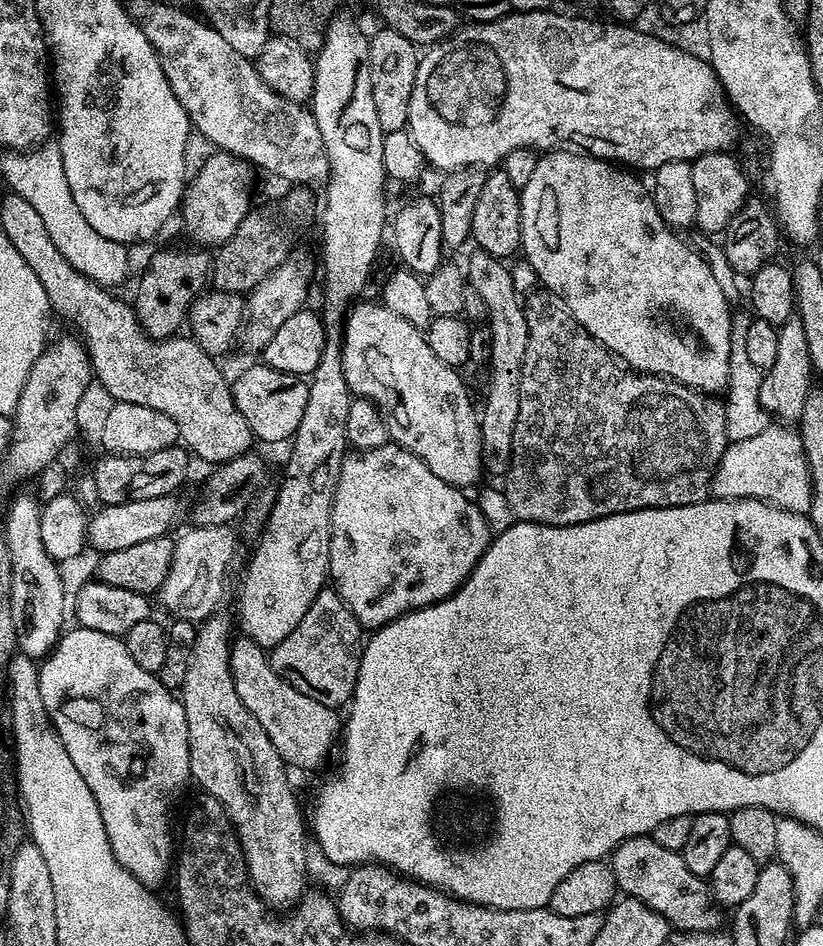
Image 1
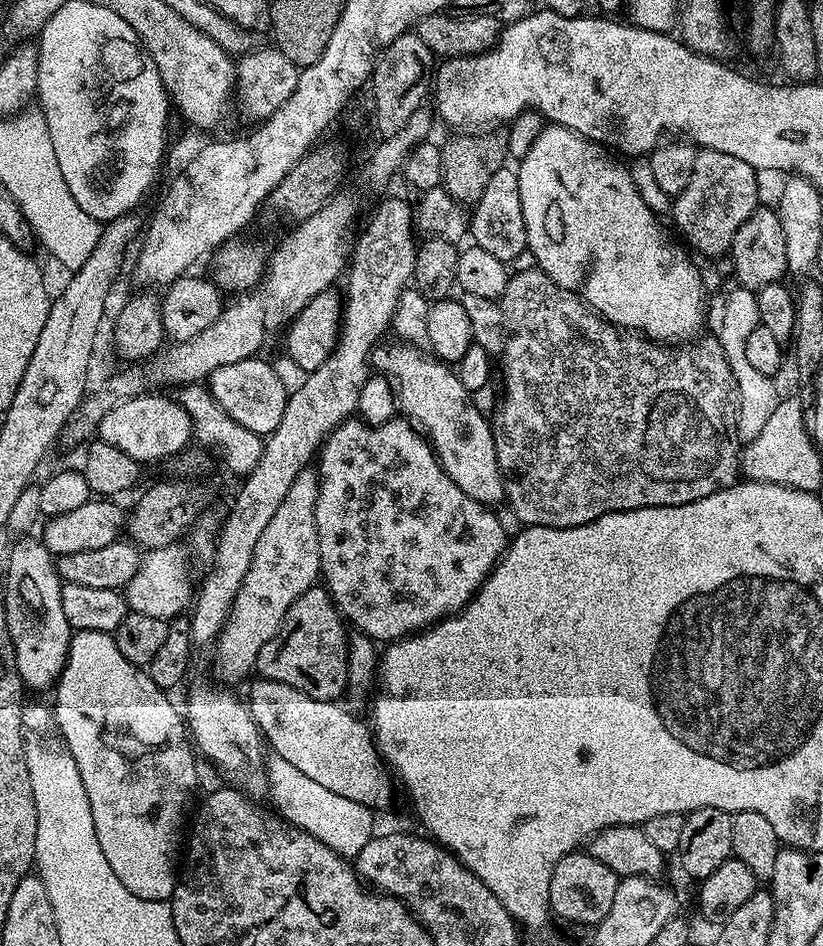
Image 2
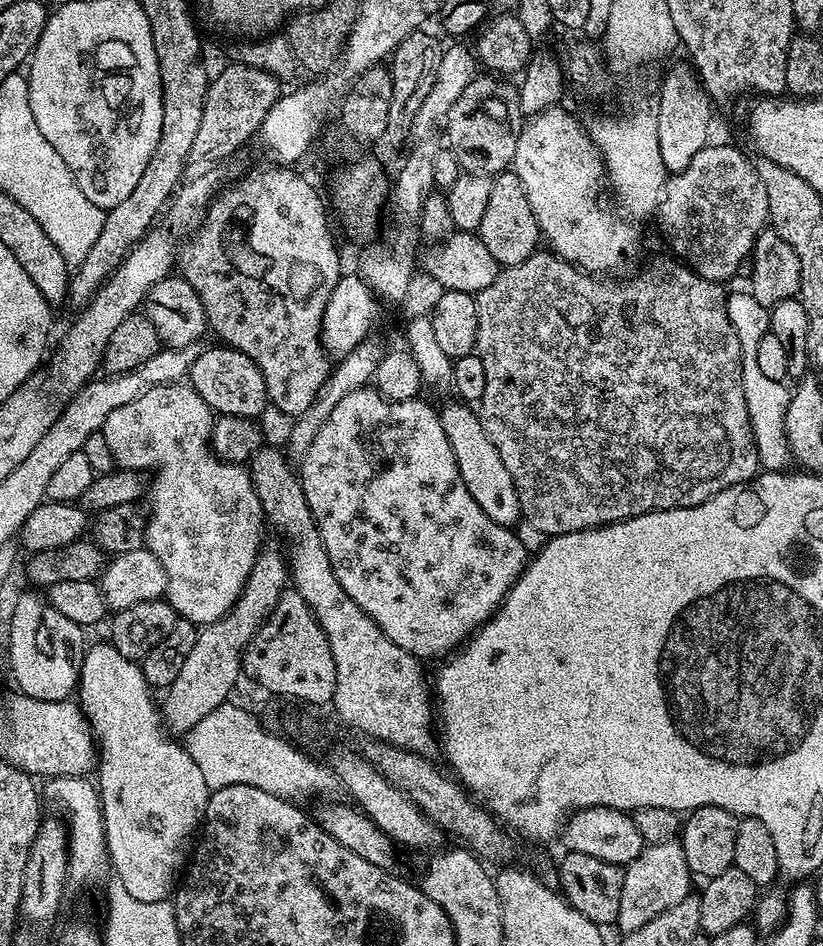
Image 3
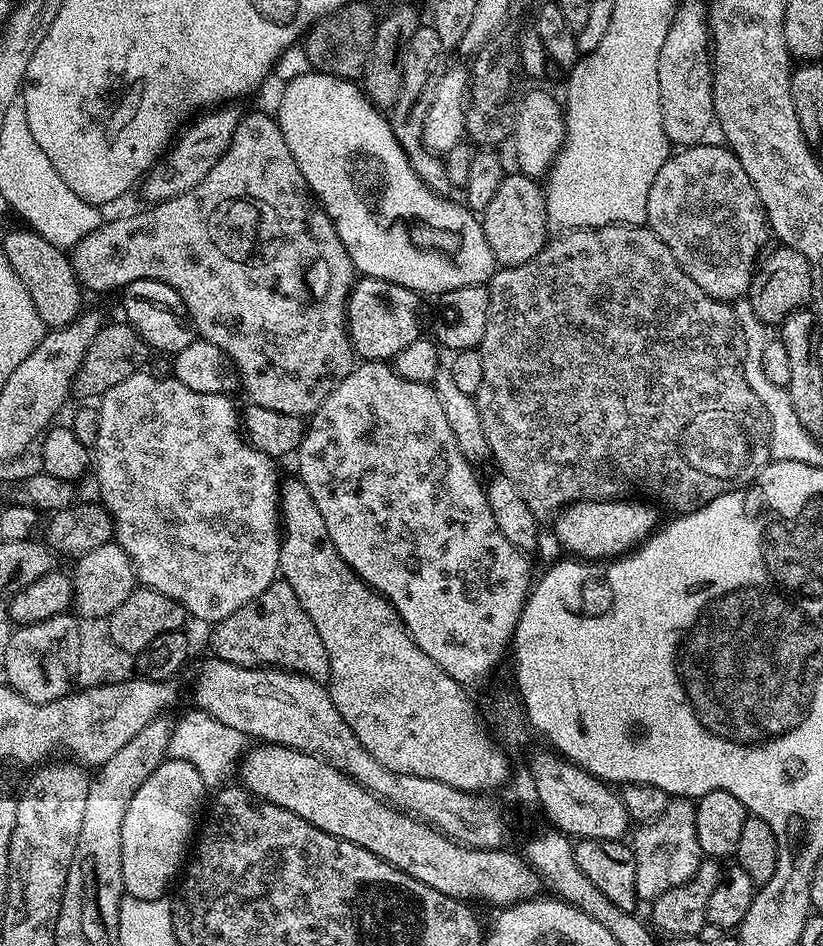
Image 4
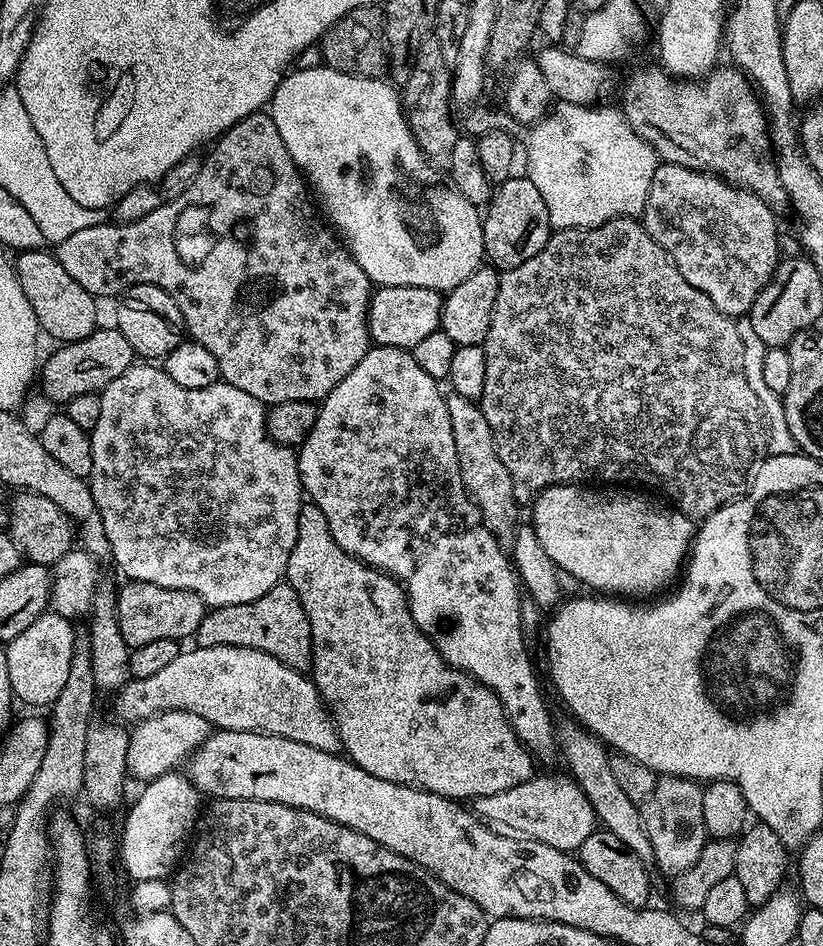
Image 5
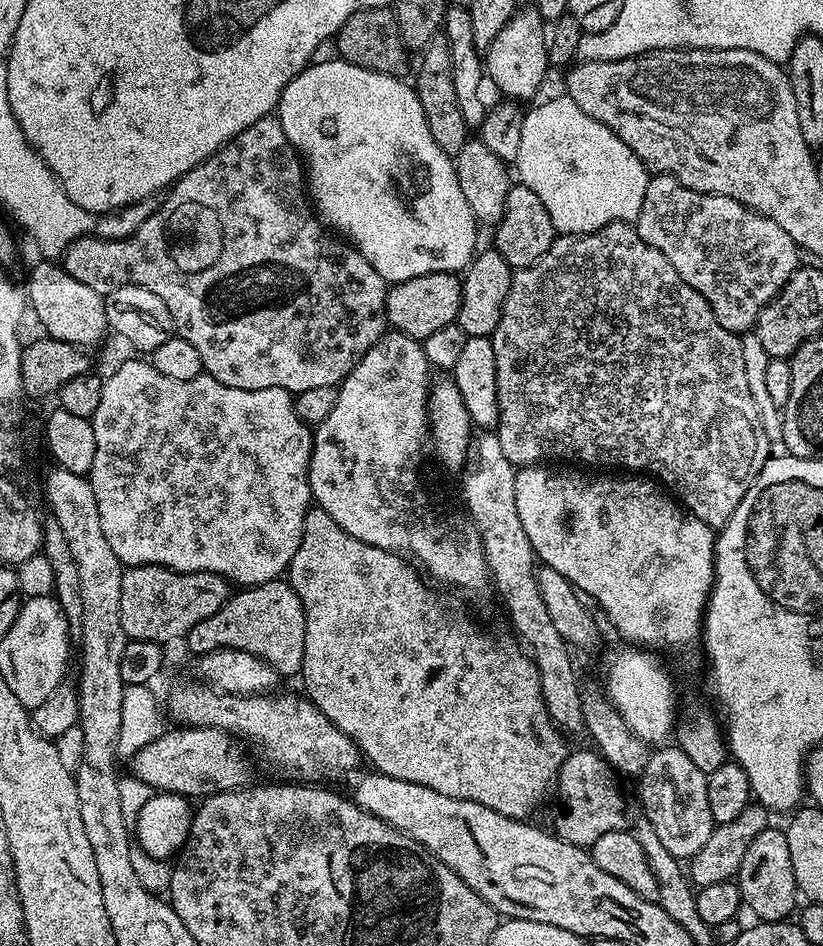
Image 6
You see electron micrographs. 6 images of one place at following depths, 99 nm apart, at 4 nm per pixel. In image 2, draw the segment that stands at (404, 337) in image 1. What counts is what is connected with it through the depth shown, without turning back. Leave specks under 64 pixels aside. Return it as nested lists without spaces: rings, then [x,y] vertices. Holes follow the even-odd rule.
[[[385,343],[383,346],[373,348],[370,364],[377,373],[387,376],[395,385],[399,411],[423,433],[436,451],[440,469],[452,479],[458,490],[462,490],[462,494],[470,494],[470,498],[485,506],[499,505],[505,499],[506,493],[489,417],[487,415],[484,417],[476,409],[476,404],[472,401],[475,399],[466,390],[466,386],[462,386],[462,382],[449,365],[425,354],[421,349],[413,348],[410,344],[395,343],[388,345]]]

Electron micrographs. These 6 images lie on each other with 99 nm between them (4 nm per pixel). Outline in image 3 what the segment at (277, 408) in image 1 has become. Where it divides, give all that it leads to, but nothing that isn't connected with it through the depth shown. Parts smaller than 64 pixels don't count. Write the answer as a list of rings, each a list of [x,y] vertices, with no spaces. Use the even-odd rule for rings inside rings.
[[[216,346],[220,348],[205,347],[194,358],[190,366],[186,380],[192,389],[212,408],[213,413],[224,415],[236,415],[256,418],[259,412],[269,407],[270,401],[266,382],[246,354],[242,354],[237,348],[227,346]]]

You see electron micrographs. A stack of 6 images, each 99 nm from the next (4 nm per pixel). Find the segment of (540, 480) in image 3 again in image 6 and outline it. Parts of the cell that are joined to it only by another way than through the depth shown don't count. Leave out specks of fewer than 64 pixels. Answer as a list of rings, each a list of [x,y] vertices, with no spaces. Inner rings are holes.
[[[623,220],[610,222],[584,236],[557,235],[550,250],[546,250],[546,254],[542,254],[542,258],[538,258],[532,267],[515,269],[510,294],[506,294],[506,302],[502,306],[502,318],[498,318],[498,326],[490,339],[494,346],[494,370],[498,374],[498,422],[494,431],[498,442],[502,442],[506,458],[510,458],[514,465],[540,466],[545,462],[556,462],[552,460],[581,460],[584,466],[605,464],[608,470],[651,474],[665,485],[672,484],[675,499],[693,516],[702,518],[702,522],[719,530],[734,510],[738,510],[742,498],[752,491],[752,483],[770,459],[770,441],[766,438],[766,430],[746,378],[746,358],[742,358],[743,339],[737,333],[726,330],[726,326],[714,318],[714,310],[710,310],[706,298],[702,298],[694,286],[682,282],[678,270],[670,266],[666,254],[642,242],[631,223]]]

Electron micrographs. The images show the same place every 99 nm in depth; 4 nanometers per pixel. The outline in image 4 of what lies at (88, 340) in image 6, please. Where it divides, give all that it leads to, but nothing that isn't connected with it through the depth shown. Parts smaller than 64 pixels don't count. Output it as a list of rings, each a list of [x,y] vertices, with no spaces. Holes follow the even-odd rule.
[[[19,227],[12,228],[5,234],[2,251],[6,254],[10,266],[14,266],[18,278],[22,278],[22,286],[26,286],[34,302],[38,318],[42,318],[42,322],[49,329],[61,328],[74,322],[85,307],[85,293],[74,274],[71,259],[66,255],[65,249],[46,242],[46,238],[42,238],[31,228]]]

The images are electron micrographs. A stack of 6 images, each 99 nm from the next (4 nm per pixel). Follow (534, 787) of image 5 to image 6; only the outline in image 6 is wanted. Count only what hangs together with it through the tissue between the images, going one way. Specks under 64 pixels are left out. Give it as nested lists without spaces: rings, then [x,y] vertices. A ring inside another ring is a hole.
[[[569,751],[558,773],[561,812],[556,816],[555,835],[588,850],[602,834],[623,829],[625,827],[624,800],[620,797],[620,792],[616,789],[612,778],[614,778],[614,772],[599,752]]]

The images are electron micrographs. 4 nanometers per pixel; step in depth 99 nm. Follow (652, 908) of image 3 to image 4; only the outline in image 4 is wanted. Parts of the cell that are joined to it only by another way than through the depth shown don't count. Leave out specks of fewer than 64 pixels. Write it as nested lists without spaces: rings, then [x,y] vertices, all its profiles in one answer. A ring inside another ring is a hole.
[[[669,799],[662,815],[647,826],[637,827],[635,832],[630,847],[636,863],[636,894],[641,901],[657,900],[668,890],[682,886],[698,870],[702,853],[698,846],[696,805],[691,799]]]

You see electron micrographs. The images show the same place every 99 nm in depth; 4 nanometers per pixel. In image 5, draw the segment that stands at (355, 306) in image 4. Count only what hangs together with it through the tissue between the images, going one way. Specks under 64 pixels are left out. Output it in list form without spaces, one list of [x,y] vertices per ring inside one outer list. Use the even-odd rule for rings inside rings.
[[[380,286],[368,304],[368,335],[381,348],[411,349],[430,334],[440,331],[444,296],[426,286]]]

